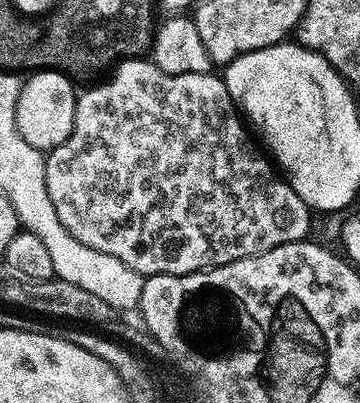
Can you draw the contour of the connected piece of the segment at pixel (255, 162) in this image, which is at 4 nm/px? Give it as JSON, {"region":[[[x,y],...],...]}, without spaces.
{"region":[[[148,58],[121,59],[115,65],[115,70],[116,73],[105,84],[100,84],[89,92],[79,93],[78,100],[82,105],[82,115],[77,114],[74,118],[70,138],[66,138],[58,147],[47,153],[44,161],[46,190],[50,202],[54,202],[54,210],[58,210],[58,219],[62,221],[62,226],[66,226],[66,230],[70,230],[70,234],[74,234],[74,238],[78,238],[82,246],[102,250],[102,254],[110,254],[118,258],[118,262],[126,262],[126,266],[138,270],[147,278],[149,276],[189,276],[192,272],[221,268],[223,264],[257,256],[283,244],[299,244],[307,237],[304,235],[312,224],[311,218],[308,217],[310,215],[308,205],[302,202],[302,198],[298,198],[298,194],[294,194],[287,180],[278,175],[273,161],[259,147],[256,149],[248,141],[249,129],[219,75],[212,72],[166,74]]]}

